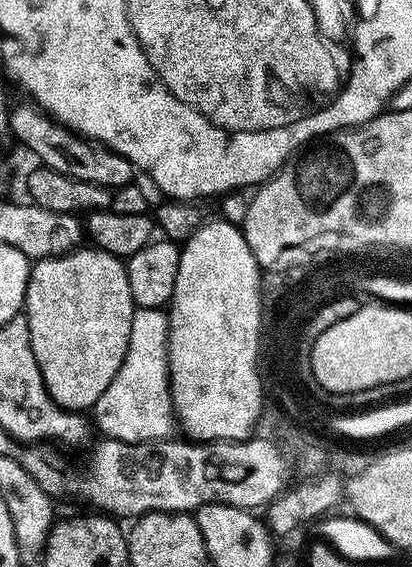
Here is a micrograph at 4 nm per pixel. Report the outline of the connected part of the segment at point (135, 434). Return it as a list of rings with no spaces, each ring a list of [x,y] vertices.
[[[138,308],[134,312],[130,344],[122,368],[118,368],[106,392],[98,396],[95,414],[95,429],[105,438],[123,442],[162,442],[173,437],[178,423],[168,390],[168,315],[163,309]]]

